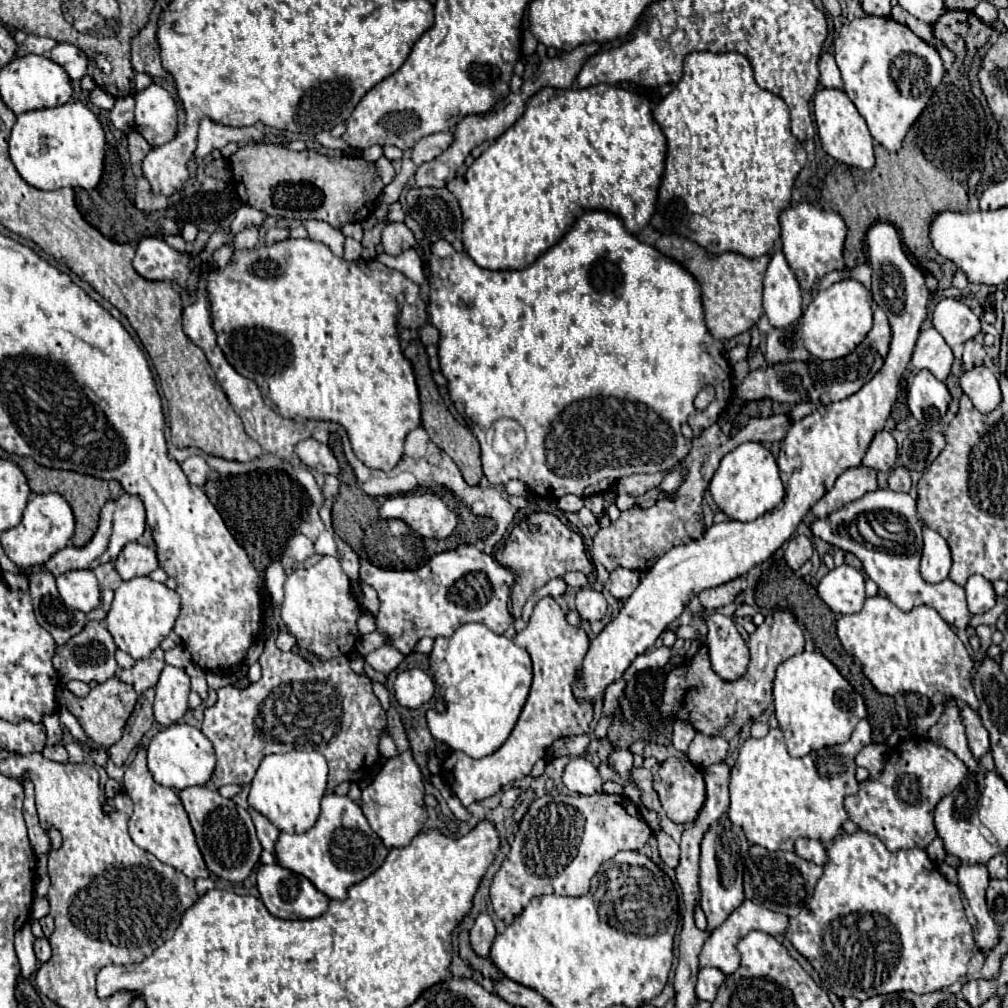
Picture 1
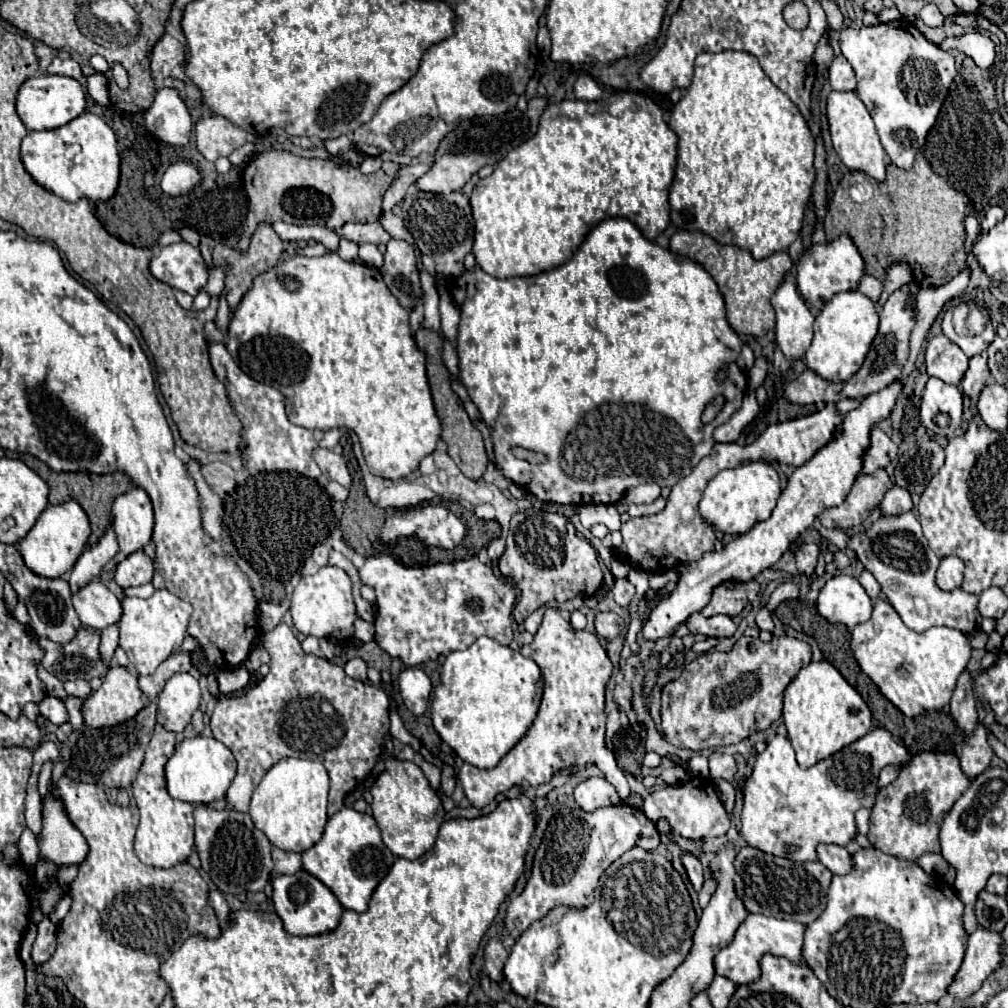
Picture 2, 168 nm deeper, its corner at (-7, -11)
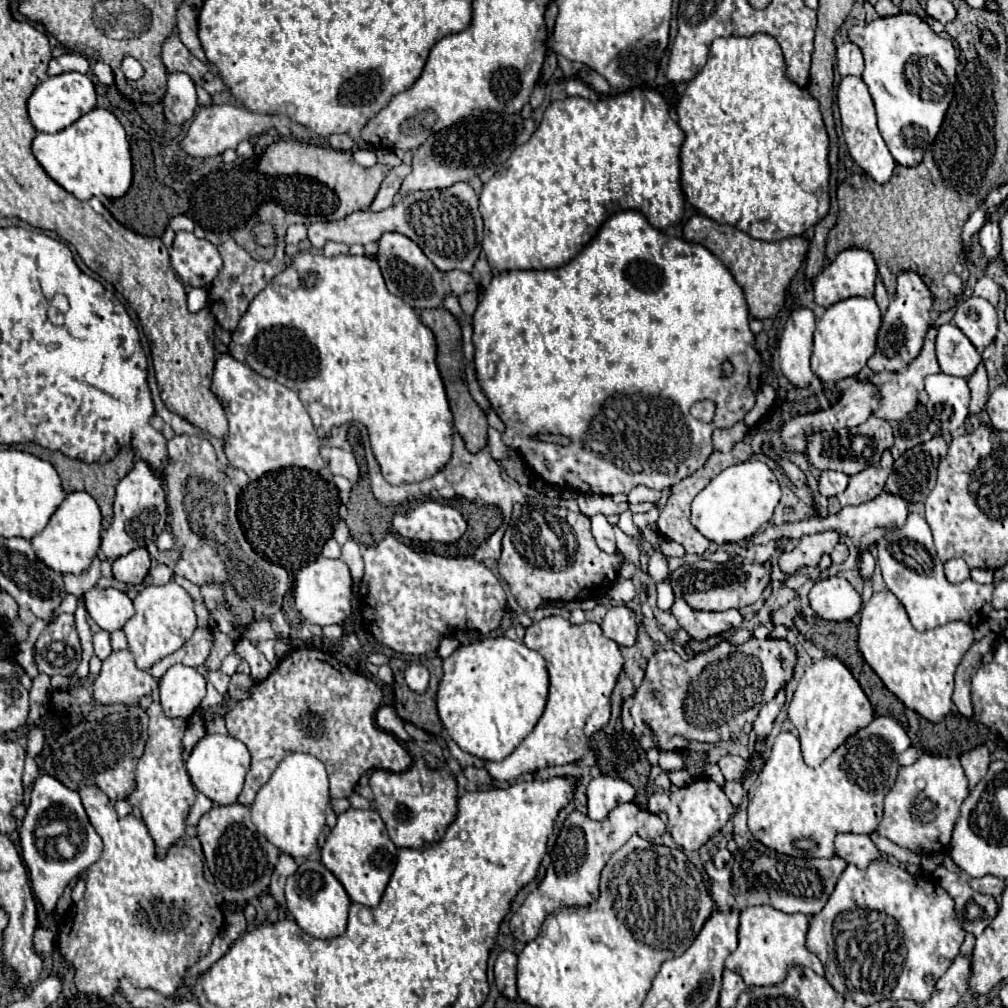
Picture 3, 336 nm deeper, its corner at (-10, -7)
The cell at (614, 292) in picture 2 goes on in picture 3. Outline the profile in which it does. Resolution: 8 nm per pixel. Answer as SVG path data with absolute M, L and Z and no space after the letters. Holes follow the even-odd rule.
M624 210L608 218L598 234L566 266L554 270L512 270L496 274L480 294L480 304L472 316L472 330L476 380L490 400L490 406L506 426L506 430L502 432L502 440L526 458L526 442L516 442L516 438L538 434L560 434L570 438L570 444L566 446L568 454L566 458L560 458L560 464L538 464L542 458L530 458L526 466L536 470L544 482L560 488L572 488L582 494L628 494L638 484L664 490L694 474L704 466L714 450L710 438L712 430L726 428L742 420L754 406L760 386L760 354L754 348L754 334L748 326L748 306L740 286L734 282L728 268L702 244L690 244L682 238L670 238L652 228L648 220L636 210ZM724 360L730 360L734 364L734 374L730 378L720 376L720 364ZM698 400L712 400L716 404L716 416L712 424L704 424L690 414L692 404Z

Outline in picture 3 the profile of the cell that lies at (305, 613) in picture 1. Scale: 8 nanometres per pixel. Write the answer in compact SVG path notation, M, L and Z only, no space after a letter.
M320 556L316 562L304 566L294 580L294 600L296 608L302 614L304 620L318 624L318 626L330 626L330 624L342 624L352 614L352 578L350 570L342 560L330 560Z

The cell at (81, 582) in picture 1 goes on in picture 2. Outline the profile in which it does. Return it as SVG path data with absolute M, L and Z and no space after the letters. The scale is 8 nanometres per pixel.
M99 580L89 582L73 596L73 606L83 626L103 630L121 620L121 600Z

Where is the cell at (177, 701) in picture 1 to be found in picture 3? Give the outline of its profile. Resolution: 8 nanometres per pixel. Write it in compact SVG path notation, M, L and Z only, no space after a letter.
M174 664L160 680L160 700L168 718L190 718L206 696L206 680L196 668Z

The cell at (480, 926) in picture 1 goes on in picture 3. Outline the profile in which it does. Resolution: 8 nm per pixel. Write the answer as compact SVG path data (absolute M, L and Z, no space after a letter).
M502 950L496 956L494 982L506 998L516 998L516 962L518 958L510 950Z

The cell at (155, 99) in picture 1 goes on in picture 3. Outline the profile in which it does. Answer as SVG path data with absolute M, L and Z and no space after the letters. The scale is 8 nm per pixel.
M180 72L180 74L168 76L168 86L166 86L166 94L162 100L162 108L164 108L166 122L174 126L182 126L186 120L194 116L196 90L188 74Z

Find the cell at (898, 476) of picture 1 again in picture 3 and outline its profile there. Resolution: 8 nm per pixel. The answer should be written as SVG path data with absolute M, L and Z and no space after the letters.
M882 492L880 496L876 496L874 500L860 504L860 506L846 506L842 508L838 514L834 516L826 516L826 518L816 518L816 520L804 520L804 522L790 522L788 524L788 532L784 532L788 538L802 538L802 536L810 536L810 534L818 534L818 532L826 532L826 530L838 530L848 534L858 552L864 552L866 546L870 542L876 542L878 538L882 538L888 530L900 528L906 522L908 516L908 502L892 492Z

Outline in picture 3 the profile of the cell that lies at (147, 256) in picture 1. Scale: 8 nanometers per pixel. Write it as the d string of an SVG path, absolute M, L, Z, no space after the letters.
M178 232L170 248L170 264L182 282L192 288L204 288L216 278L222 258L208 240L196 238L192 232Z

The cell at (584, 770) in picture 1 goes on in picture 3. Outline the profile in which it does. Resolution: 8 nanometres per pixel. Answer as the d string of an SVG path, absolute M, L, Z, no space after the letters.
M598 776L590 780L586 796L588 796L588 816L592 820L600 820L606 818L616 804L632 802L634 788L622 778Z

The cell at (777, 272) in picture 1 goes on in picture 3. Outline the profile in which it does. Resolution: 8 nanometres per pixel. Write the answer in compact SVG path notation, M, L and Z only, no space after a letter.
M810 308L794 310L780 336L780 368L784 376L798 388L808 388L812 380L810 354L812 354L812 334L814 334L814 312Z

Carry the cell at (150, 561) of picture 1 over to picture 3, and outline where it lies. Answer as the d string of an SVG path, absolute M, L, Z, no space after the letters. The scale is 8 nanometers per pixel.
M136 548L126 556L120 556L112 562L114 578L126 582L126 584L138 584L146 578L150 570L150 556L146 548Z

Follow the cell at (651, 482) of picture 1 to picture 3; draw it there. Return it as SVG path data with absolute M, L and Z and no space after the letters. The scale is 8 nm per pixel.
M636 486L628 494L628 502L658 502L660 490L650 490L646 486Z

